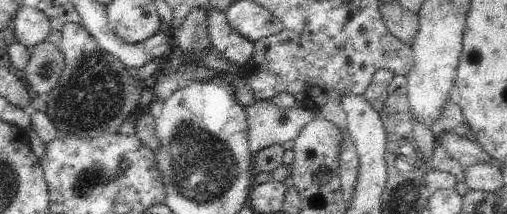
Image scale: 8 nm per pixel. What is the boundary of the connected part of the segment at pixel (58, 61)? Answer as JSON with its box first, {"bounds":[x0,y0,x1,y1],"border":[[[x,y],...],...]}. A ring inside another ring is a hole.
{"bounds":[23,40,65,95],"border":[[[48,40],[38,43],[34,49],[31,49],[28,65],[23,71],[29,89],[38,95],[49,94],[56,87],[64,66],[65,57],[59,46]]]}

